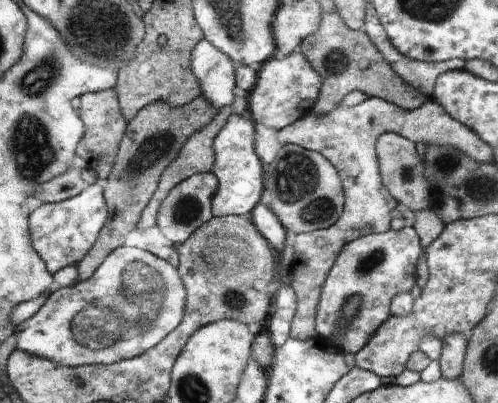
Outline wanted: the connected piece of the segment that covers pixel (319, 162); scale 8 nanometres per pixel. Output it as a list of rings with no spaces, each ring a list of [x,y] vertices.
[[[281,145],[276,158],[263,165],[264,189],[270,190],[273,200],[269,208],[282,226],[294,234],[326,229],[340,218],[345,203],[342,180],[335,166],[322,154],[298,145]]]

